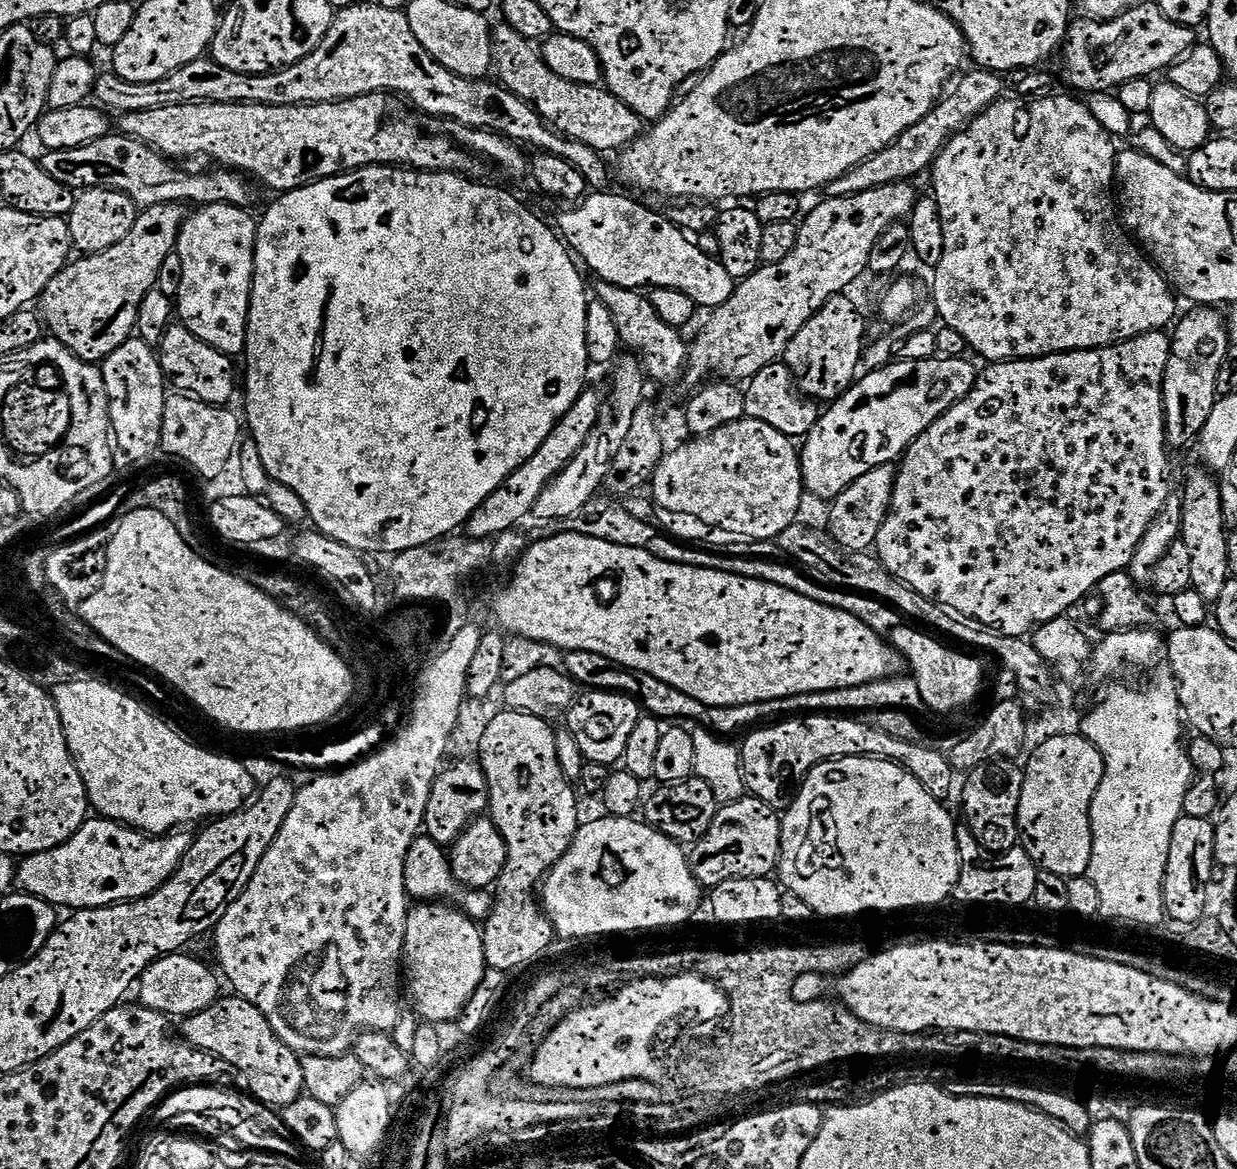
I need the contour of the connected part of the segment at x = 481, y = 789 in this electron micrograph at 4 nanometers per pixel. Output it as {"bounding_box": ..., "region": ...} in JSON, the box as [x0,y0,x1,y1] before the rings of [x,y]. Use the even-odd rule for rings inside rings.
{"bounding_box":[423,759,489,846],"region":[[[457,759],[450,764],[432,783],[432,791],[427,793],[424,806],[423,831],[441,846],[455,844],[473,820],[483,817],[489,811],[488,784],[482,766],[475,759]]]}

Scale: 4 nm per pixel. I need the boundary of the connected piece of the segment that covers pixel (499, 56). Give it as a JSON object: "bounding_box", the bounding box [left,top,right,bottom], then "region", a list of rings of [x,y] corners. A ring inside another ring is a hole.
{"bounding_box":[492,26,645,153],"region":[[[500,26],[493,31],[492,67],[495,79],[515,96],[525,100],[551,128],[569,140],[590,146],[593,153],[623,150],[645,131],[645,121],[607,87],[566,82],[566,78],[558,78],[558,74],[546,66],[539,47],[510,27]]]}

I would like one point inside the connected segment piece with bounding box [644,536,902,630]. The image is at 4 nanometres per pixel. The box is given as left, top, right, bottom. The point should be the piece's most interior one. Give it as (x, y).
(875, 612)

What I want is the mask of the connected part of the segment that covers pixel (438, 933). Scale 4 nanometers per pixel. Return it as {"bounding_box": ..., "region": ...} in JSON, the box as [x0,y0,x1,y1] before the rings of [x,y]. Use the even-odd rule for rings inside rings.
{"bounding_box":[402,902,486,1026],"region":[[[420,902],[409,907],[406,918],[406,938],[402,972],[406,977],[406,992],[412,995],[411,1007],[421,1021],[443,1026],[458,1021],[472,995],[478,990],[486,971],[484,962],[484,933],[477,921],[460,911],[459,907],[444,902]]]}

